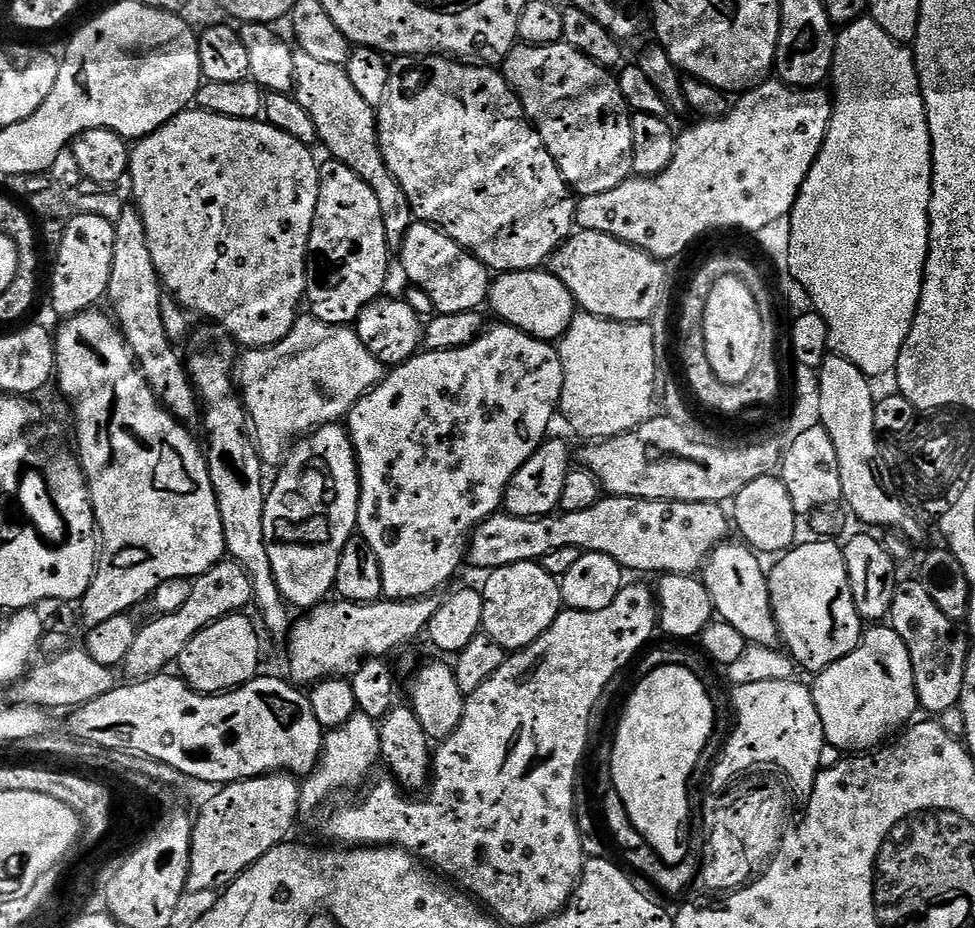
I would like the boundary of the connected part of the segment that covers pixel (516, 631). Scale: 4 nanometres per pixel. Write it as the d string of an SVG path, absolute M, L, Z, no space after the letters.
M529 562L493 568L482 585L483 635L494 638L505 650L519 650L530 646L554 623L562 611L560 586L557 577L546 574L543 563Z

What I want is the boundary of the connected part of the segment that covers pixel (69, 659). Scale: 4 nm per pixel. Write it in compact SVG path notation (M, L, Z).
M72 646L67 651L53 655L46 660L46 664L37 663L32 677L24 677L8 689L9 703L30 705L37 704L40 708L57 710L56 708L68 708L75 710L81 704L90 702L102 694L106 694L112 688L117 687L118 679L111 667L99 665L83 647Z

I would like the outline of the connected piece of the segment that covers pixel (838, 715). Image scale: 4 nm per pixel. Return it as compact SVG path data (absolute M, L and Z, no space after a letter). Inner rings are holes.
M891 626L869 628L872 629L863 633L861 642L854 651L825 668L815 677L816 684L811 685L824 739L844 754L863 754L881 747L889 737L899 733L913 719L911 716L918 712L914 670L910 666L910 650L906 650L906 642L902 642L900 635Z

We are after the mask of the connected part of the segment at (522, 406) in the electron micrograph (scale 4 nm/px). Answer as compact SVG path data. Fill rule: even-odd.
M503 322L495 326L497 328L489 327L474 342L461 348L447 348L441 352L424 350L409 358L405 364L395 365L372 391L351 408L346 417L348 435L356 449L356 462L360 469L360 505L356 526L359 535L364 536L377 555L383 595L389 600L420 600L424 596L439 593L439 588L459 570L460 563L465 563L473 530L486 518L501 511L508 483L516 471L540 449L549 435L548 423L552 415L557 415L564 385L564 367L557 345L534 338Z

